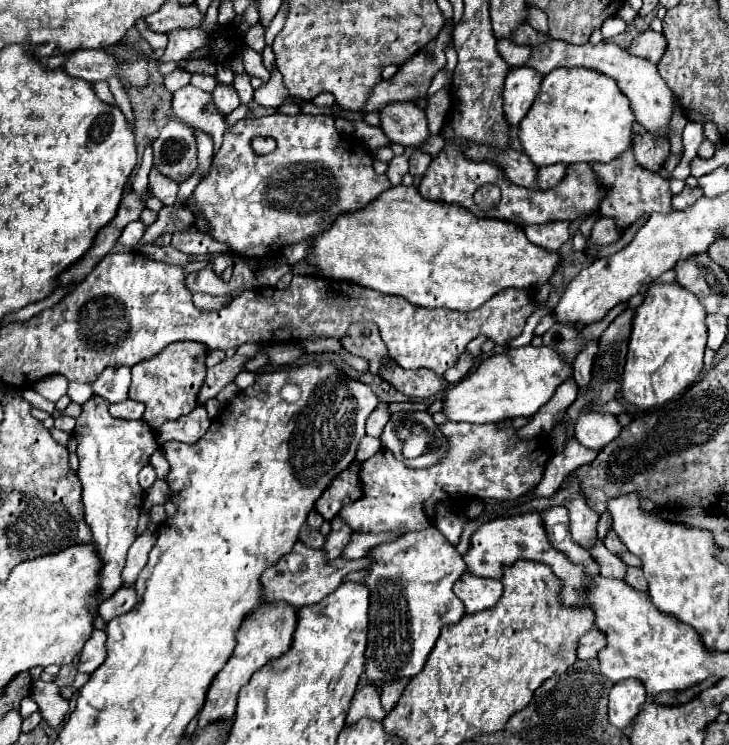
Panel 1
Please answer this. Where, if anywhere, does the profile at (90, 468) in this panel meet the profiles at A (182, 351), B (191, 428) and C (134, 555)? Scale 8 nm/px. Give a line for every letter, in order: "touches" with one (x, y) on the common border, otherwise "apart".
A: touches (147, 424)
B: touches (156, 439)
C: touches (126, 561)

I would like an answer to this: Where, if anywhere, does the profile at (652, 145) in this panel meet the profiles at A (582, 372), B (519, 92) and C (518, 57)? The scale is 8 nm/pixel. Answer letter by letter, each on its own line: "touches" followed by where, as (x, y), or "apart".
A: apart
B: apart
C: apart

